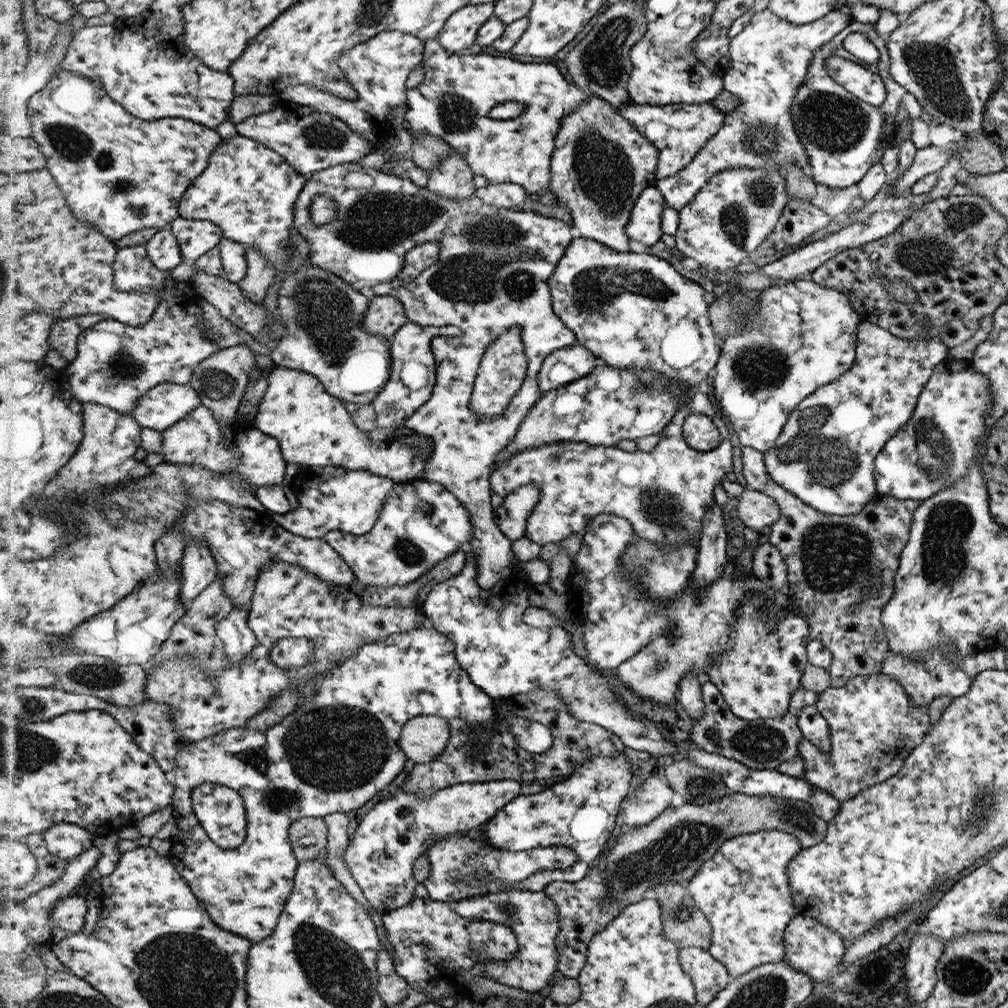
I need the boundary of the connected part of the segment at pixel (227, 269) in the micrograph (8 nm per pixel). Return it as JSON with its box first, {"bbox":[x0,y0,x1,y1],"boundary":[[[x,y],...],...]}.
{"bbox":[219,238,249,283],"boundary":[[[225,238],[219,244],[222,251],[224,278],[234,283],[240,283],[249,276],[248,246],[241,242]]]}

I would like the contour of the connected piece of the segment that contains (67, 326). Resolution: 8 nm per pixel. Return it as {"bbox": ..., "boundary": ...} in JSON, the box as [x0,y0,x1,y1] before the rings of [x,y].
{"bbox":[51,314,106,365],"boundary":[[[89,314],[88,316],[74,317],[61,320],[52,328],[51,340],[62,356],[70,362],[70,365],[80,354],[80,340],[88,329],[106,322],[106,316],[102,314]]]}

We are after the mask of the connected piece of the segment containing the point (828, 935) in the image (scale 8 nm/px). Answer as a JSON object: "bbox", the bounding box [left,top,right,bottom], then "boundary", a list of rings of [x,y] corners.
{"bbox":[785,915,846,983],"boundary":[[[798,915],[785,930],[785,950],[787,960],[796,970],[801,970],[814,983],[819,983],[833,975],[844,961],[846,942],[837,933],[812,917]]]}

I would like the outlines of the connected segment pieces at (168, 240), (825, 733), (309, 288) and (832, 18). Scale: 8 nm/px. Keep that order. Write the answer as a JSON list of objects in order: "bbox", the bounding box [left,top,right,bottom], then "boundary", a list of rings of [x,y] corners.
[{"bbox":[146,229,185,270],"boundary":[[[172,229],[158,231],[146,245],[150,258],[162,270],[174,270],[185,263],[181,243]]]},{"bbox":[798,705,831,753],"boundary":[[[804,705],[798,713],[798,726],[804,739],[808,739],[825,753],[831,749],[829,724],[814,705]]]},{"bbox":[269,265,393,406],"boundary":[[[306,265],[282,281],[278,296],[279,321],[286,335],[279,339],[276,347],[271,348],[269,356],[274,367],[313,374],[331,395],[344,403],[355,402],[360,406],[372,403],[392,377],[393,356],[390,355],[390,338],[370,335],[364,329],[364,318],[371,301],[367,293],[356,291],[349,282],[319,266]]]},{"bbox":[656,8,850,210],"boundary":[[[769,8],[761,10],[751,16],[749,23],[740,34],[737,34],[729,45],[731,54],[730,68],[723,74],[726,91],[740,100],[736,109],[725,114],[725,122],[718,132],[695,156],[692,162],[680,173],[657,180],[656,187],[665,195],[669,206],[680,210],[685,208],[702,189],[705,188],[711,178],[731,168],[775,168],[786,176],[787,168],[791,162],[809,172],[808,164],[811,162],[807,150],[798,138],[794,121],[791,117],[791,108],[796,97],[799,86],[806,78],[808,67],[813,59],[814,53],[822,45],[828,44],[841,33],[850,23],[848,15],[834,10],[808,24],[794,24],[774,14]]]}]

